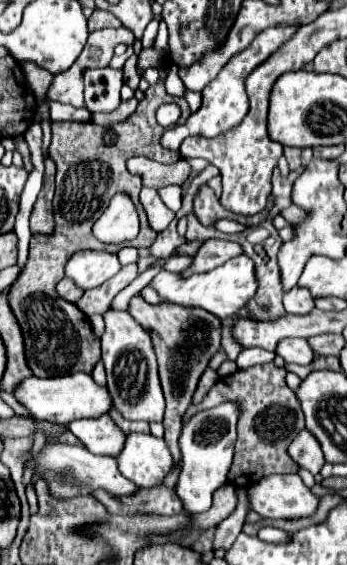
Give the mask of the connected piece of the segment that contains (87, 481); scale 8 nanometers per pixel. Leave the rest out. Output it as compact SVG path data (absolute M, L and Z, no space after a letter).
M49 442L45 446L45 450L39 456L37 462L37 472L45 472L45 480L49 482L51 494L59 496L59 498L71 498L77 494L87 494L95 488L105 488L107 492L115 494L115 496L123 496L123 494L131 494L137 490L137 486L123 478L123 474L117 468L117 460L109 458L109 456L95 456L85 448L77 448L77 446L65 446L65 444L53 444Z

